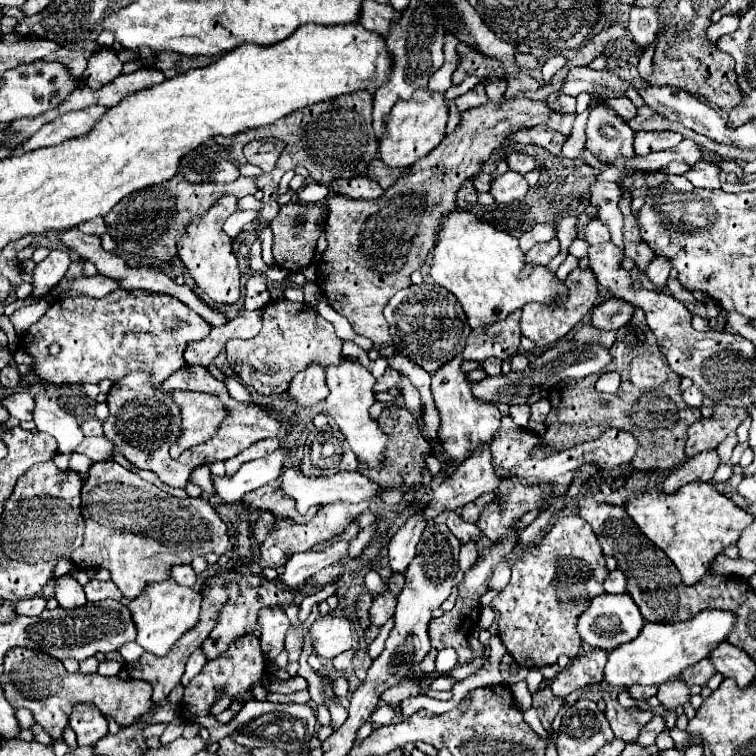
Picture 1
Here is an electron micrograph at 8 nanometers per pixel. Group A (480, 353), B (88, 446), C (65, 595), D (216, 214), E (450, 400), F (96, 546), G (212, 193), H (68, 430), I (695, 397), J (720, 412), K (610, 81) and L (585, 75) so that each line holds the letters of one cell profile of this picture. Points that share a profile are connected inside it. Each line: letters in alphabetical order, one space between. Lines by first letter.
A
B
C
D
E
F
G
H
I
J
K L

